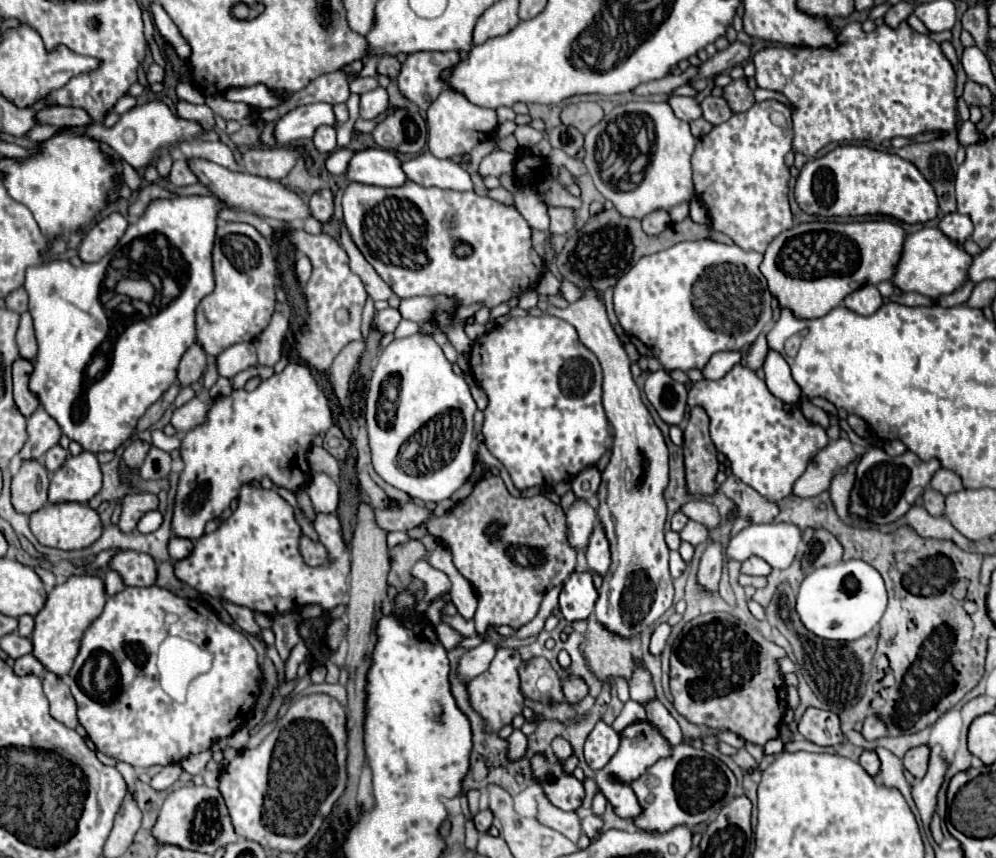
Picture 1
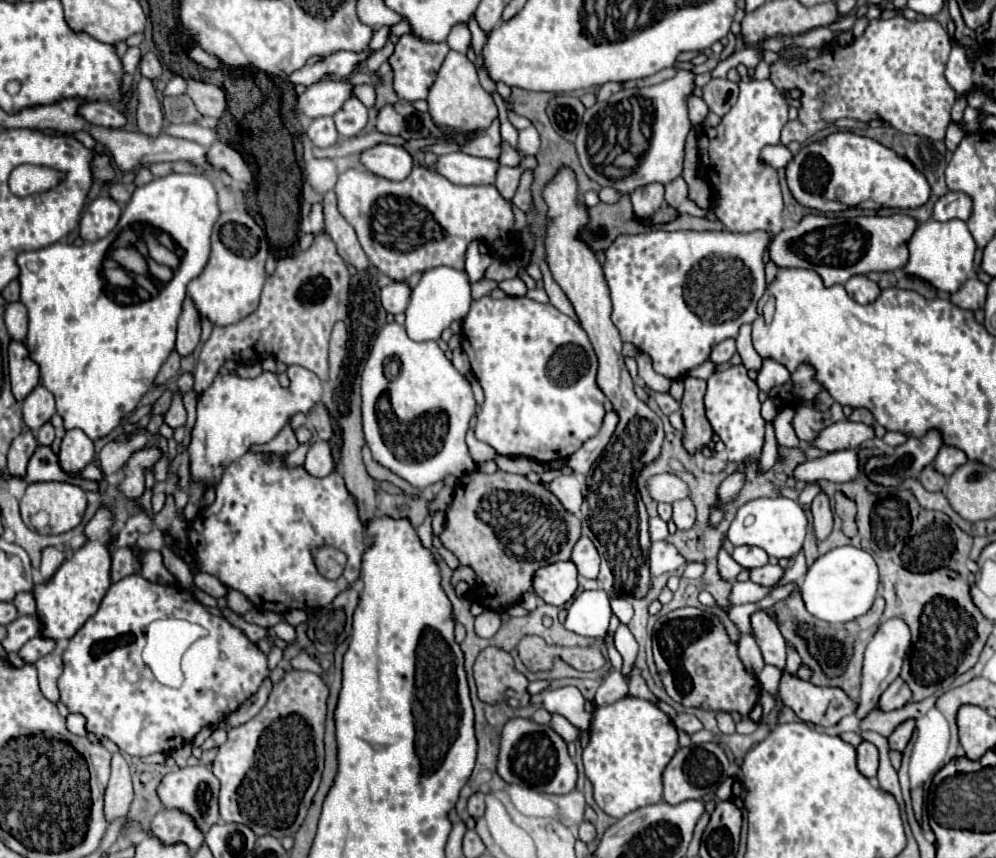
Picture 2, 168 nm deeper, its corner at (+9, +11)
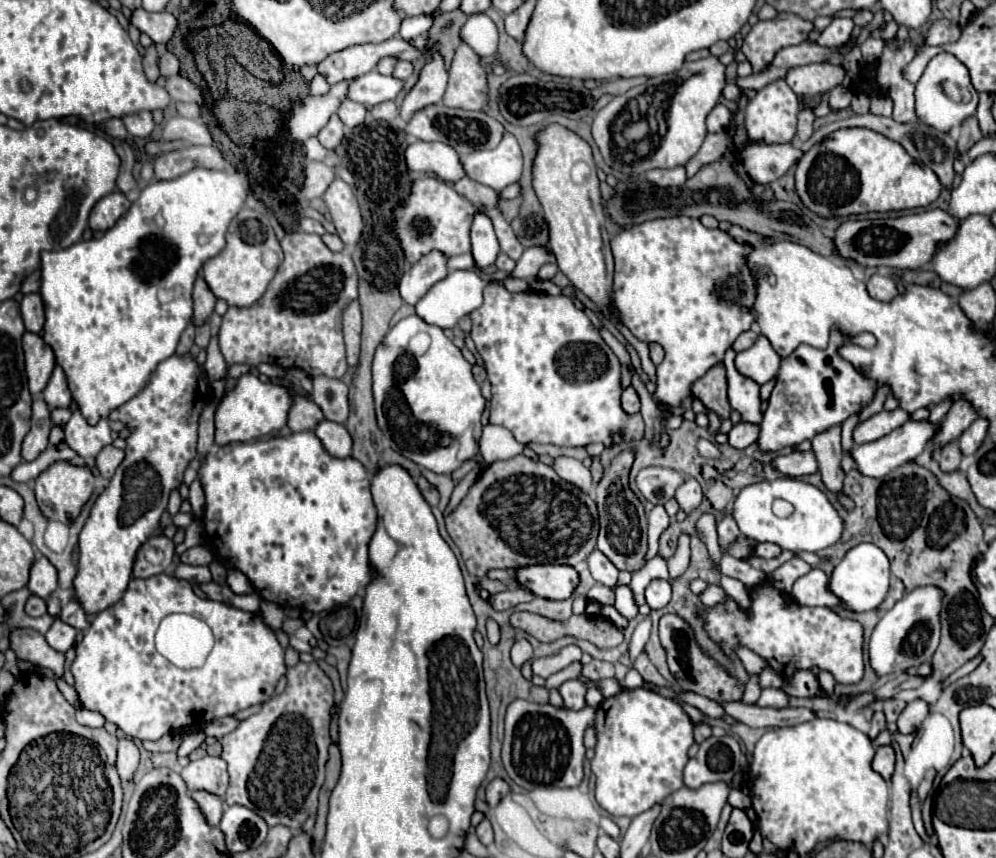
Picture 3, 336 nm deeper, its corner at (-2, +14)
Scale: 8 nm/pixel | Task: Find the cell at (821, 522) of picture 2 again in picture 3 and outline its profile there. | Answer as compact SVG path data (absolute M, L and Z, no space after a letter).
M833 426L831 430L817 434L813 440L813 454L819 462L819 470L823 476L823 482L829 490L833 490L835 494L839 494L841 504L851 510L853 502L845 496L841 496L841 484L843 484L843 476L845 472L841 470L841 458L843 458L843 450L841 450L841 426Z

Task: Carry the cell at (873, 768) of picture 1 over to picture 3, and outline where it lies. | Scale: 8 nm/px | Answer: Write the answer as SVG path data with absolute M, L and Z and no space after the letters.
M879 746L877 754L873 758L873 770L879 772L889 782L891 774L893 774L893 768L895 768L895 752L893 752L893 748L891 746Z

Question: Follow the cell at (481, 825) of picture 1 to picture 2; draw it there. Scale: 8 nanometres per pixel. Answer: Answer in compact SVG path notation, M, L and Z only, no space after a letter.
M474 793L470 799L468 799L468 813L470 817L478 819L484 815L484 793Z

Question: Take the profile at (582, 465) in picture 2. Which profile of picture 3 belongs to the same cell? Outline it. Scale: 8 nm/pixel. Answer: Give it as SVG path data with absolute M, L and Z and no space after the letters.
M627 386L627 388L623 390L621 404L623 404L623 410L629 412L629 414L639 412L639 406L641 406L641 404L639 404L639 396L637 396L637 392L635 392L633 386Z

